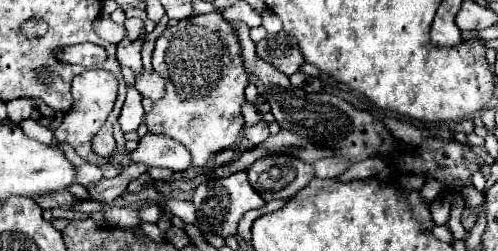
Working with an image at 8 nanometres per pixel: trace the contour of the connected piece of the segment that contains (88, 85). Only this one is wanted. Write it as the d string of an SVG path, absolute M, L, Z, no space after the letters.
M86 70L84 74L76 76L74 82L72 82L74 106L72 106L70 112L66 112L62 124L54 130L56 140L70 144L76 150L76 154L80 154L88 162L104 162L104 158L100 158L100 156L96 156L92 152L92 148L90 148L92 144L90 142L92 142L94 134L105 123L108 114L112 112L112 106L116 102L116 94L118 94L118 82L108 70Z

